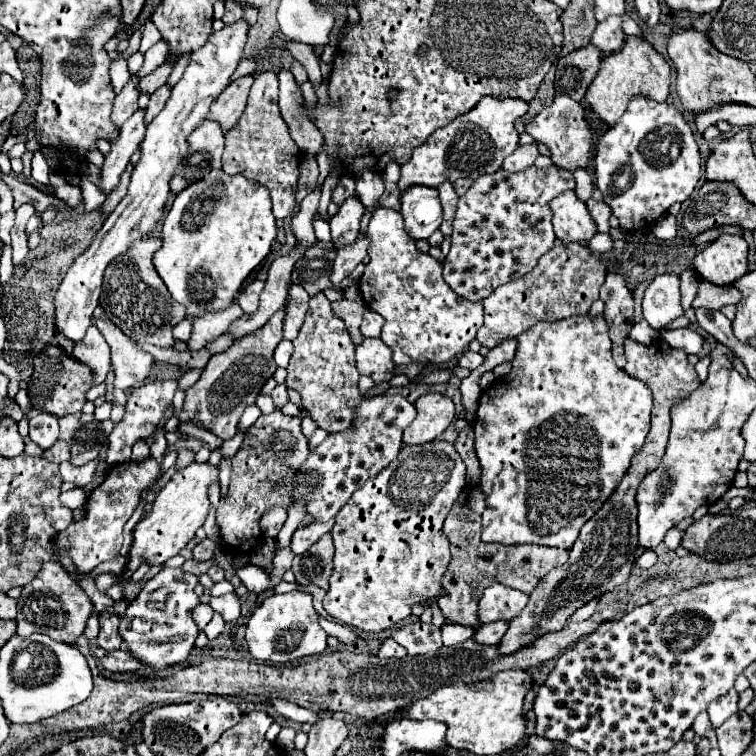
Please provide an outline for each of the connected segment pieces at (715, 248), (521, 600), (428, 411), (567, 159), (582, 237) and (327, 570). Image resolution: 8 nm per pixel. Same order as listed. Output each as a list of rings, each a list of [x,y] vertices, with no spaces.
[[[721,235],[695,255],[693,267],[701,279],[713,285],[733,285],[747,273],[749,245],[739,235]]]
[[[489,585],[479,601],[479,623],[491,623],[491,621],[511,621],[521,613],[521,609],[527,605],[527,595],[505,587],[505,585]]]
[[[441,393],[421,395],[415,401],[415,407],[417,407],[417,417],[403,433],[405,445],[427,443],[437,439],[455,419],[453,401]]]
[[[557,95],[555,101],[545,107],[537,117],[533,117],[525,131],[537,141],[543,143],[551,149],[551,159],[557,167],[561,169],[585,169],[587,161],[591,157],[591,145],[593,145],[593,135],[591,129],[585,121],[585,107],[581,103],[577,103],[575,99],[567,97],[567,95]]]
[[[565,191],[559,197],[551,201],[553,211],[553,229],[557,239],[561,239],[565,245],[573,241],[589,241],[597,229],[595,223],[581,199],[573,191]]]
[[[331,533],[323,535],[311,549],[293,559],[293,573],[299,585],[315,583],[321,589],[327,589],[329,577],[333,571],[333,541]]]

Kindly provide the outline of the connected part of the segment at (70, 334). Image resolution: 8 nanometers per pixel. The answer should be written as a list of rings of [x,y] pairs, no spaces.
[[[239,21],[235,25],[229,25],[209,37],[209,41],[193,51],[189,65],[179,79],[179,83],[171,89],[171,97],[167,99],[161,113],[149,123],[147,135],[141,143],[141,161],[137,163],[131,185],[127,195],[121,199],[121,203],[115,207],[115,211],[105,219],[103,227],[99,229],[95,241],[89,245],[89,249],[77,257],[77,261],[67,271],[65,279],[61,281],[57,295],[55,295],[55,333],[61,333],[65,339],[77,343],[85,337],[87,327],[93,321],[93,311],[99,303],[101,295],[101,279],[105,273],[105,267],[121,253],[127,251],[127,247],[137,241],[145,239],[153,233],[159,217],[163,215],[163,205],[169,199],[169,179],[175,173],[175,169],[181,165],[181,157],[187,151],[187,137],[189,133],[205,121],[211,103],[221,95],[221,91],[229,85],[229,77],[235,73],[241,53],[247,41],[247,23]]]

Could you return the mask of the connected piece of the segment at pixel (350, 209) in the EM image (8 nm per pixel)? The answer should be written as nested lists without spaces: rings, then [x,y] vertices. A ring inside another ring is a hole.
[[[355,195],[355,197],[349,197],[339,207],[339,213],[335,217],[331,217],[331,237],[333,237],[333,245],[337,249],[351,245],[357,239],[363,209],[365,209],[363,203]]]

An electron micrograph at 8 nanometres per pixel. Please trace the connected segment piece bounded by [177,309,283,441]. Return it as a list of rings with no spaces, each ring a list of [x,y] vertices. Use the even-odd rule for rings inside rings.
[[[283,309],[273,313],[273,317],[267,321],[267,325],[263,325],[263,329],[257,329],[247,337],[235,339],[235,343],[227,351],[211,355],[209,363],[203,369],[201,379],[185,393],[187,397],[183,409],[177,413],[179,423],[191,423],[195,419],[201,423],[203,429],[215,433],[223,441],[233,439],[243,409],[255,403],[255,397],[261,393],[261,387],[267,383],[267,379],[273,377],[277,369],[277,365],[273,363],[273,351],[281,339],[283,339]]]

